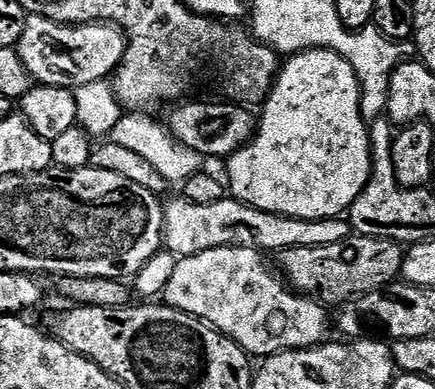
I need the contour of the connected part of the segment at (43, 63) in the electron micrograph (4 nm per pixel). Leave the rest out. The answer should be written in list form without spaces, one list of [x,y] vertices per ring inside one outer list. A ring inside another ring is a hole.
[[[25,16],[18,44],[21,63],[33,82],[76,90],[86,83],[111,78],[124,58],[126,38],[115,25],[63,25],[45,17]]]

